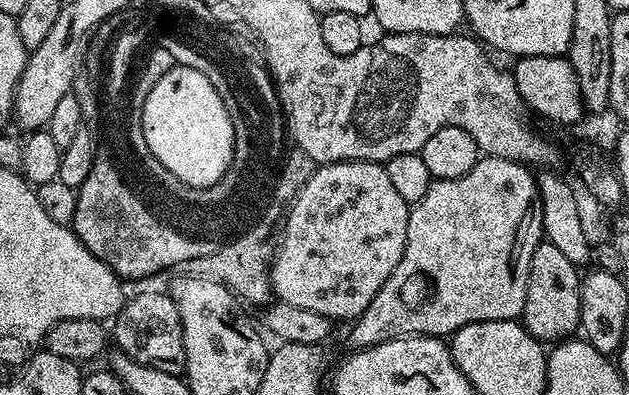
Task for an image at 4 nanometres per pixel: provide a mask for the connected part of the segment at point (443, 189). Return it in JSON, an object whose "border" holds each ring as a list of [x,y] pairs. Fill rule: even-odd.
{"border":[[[485,155],[478,158],[476,165],[467,173],[463,173],[463,177],[434,179],[430,183],[427,193],[423,193],[423,197],[409,208],[407,245],[403,249],[403,257],[399,261],[399,265],[395,265],[391,277],[387,277],[387,281],[383,281],[383,289],[379,289],[379,293],[375,293],[371,305],[367,305],[367,309],[360,317],[352,320],[350,327],[353,328],[349,331],[350,348],[374,347],[398,337],[449,337],[452,336],[453,332],[463,329],[463,325],[471,325],[479,321],[520,320],[521,310],[527,301],[529,262],[542,239],[541,198],[537,192],[537,180],[534,172],[526,164],[516,163],[510,159],[495,157],[494,155]]]}

